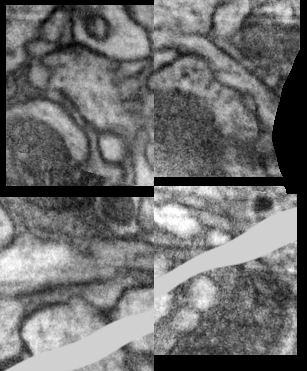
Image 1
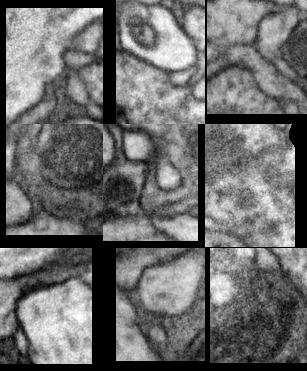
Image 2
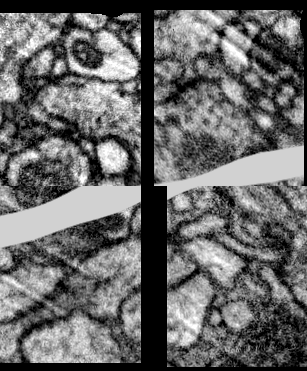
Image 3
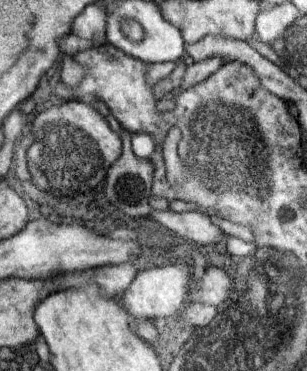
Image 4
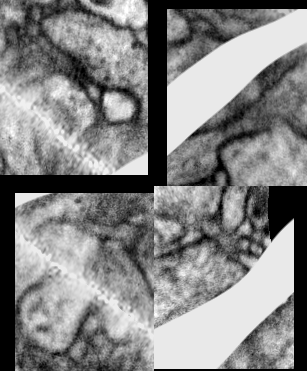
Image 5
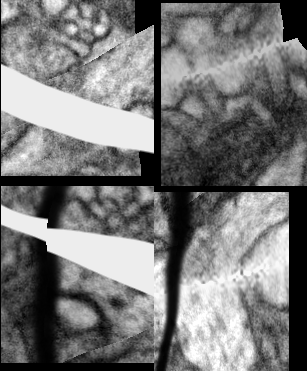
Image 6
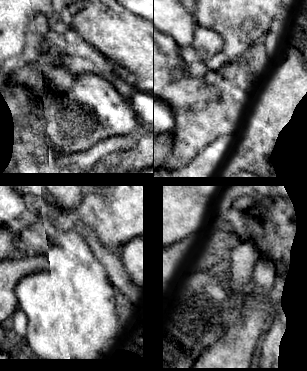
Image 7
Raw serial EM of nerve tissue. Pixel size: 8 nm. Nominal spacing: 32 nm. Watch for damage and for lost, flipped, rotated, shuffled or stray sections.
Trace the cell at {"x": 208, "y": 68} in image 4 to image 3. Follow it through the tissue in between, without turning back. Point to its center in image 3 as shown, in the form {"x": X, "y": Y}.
{"x": 163, "y": 92}

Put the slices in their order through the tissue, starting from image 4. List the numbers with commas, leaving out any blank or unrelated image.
4, 1, 2, 3, 5, 6, 7

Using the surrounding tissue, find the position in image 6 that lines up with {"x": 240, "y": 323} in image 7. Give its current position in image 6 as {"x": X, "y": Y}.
{"x": 290, "y": 141}

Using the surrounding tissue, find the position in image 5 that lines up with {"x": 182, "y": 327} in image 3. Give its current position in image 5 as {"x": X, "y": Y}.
{"x": 55, "y": 330}

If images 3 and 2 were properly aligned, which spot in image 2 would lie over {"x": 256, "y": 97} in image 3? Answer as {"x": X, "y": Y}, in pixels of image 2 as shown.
{"x": 284, "y": 85}

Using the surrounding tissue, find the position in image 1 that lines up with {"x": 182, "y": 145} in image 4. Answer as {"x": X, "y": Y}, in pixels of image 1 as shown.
{"x": 150, "y": 148}

